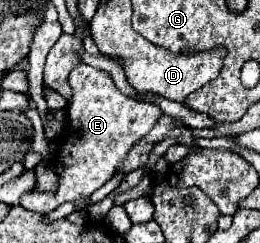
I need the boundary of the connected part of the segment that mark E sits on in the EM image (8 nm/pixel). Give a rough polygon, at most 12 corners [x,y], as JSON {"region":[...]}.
{"region":[[77,65],[59,189],[25,193],[39,215],[103,187],[163,115]]}

